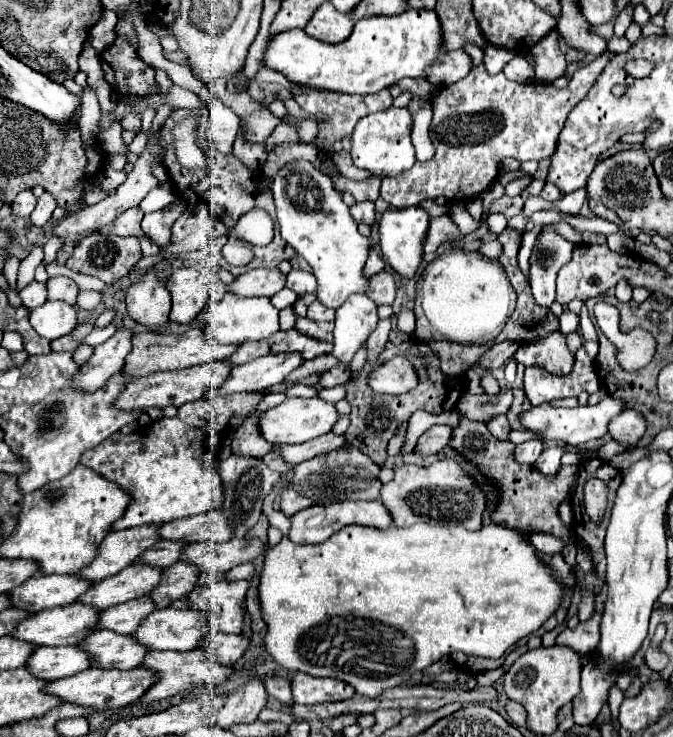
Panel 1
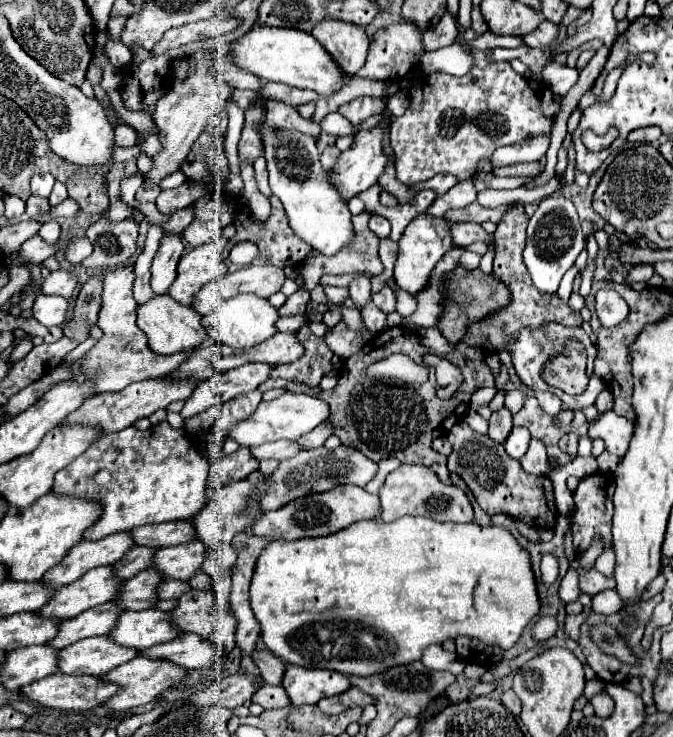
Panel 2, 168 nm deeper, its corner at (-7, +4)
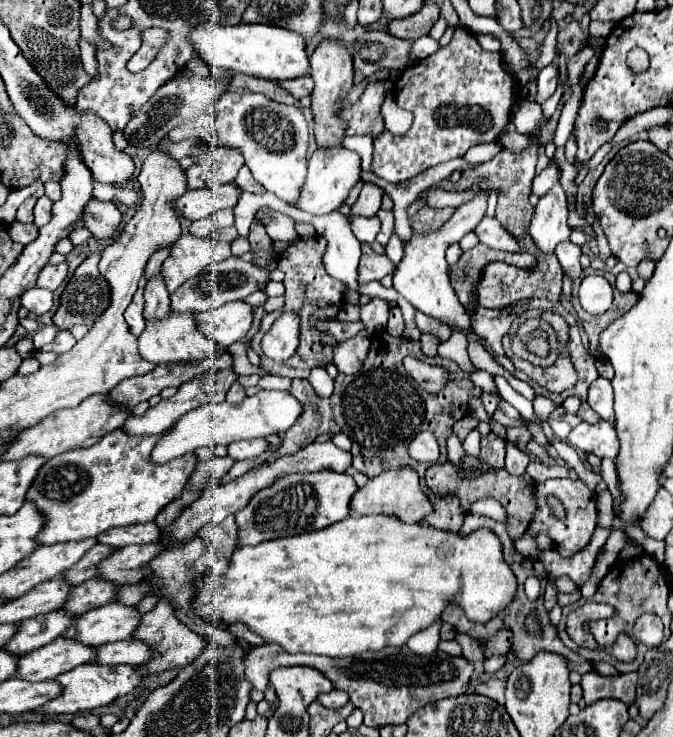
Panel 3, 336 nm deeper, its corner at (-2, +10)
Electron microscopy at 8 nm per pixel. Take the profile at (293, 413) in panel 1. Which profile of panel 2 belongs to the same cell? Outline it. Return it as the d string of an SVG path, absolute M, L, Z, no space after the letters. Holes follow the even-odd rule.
M284 392L282 396L270 402L262 400L250 418L224 430L224 436L236 440L240 446L246 446L246 448L252 448L264 442L274 442L274 440L298 440L300 436L314 430L318 424L326 422L326 418L328 418L328 404L324 400L308 394Z

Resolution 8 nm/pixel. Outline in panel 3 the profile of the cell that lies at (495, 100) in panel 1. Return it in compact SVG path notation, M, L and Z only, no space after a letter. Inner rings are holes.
M457 28L451 42L443 48L439 48L435 54L427 56L421 62L415 62L407 66L397 82L395 82L395 100L401 108L413 112L413 124L403 136L395 136L391 132L383 132L375 138L375 154L373 154L373 172L387 180L387 182L403 182L419 172L437 166L441 162L465 156L465 152L481 142L495 142L501 134L501 130L509 124L511 108L515 106L517 90L515 90L515 78L505 70L503 56L485 52L477 38L467 32L465 28Z

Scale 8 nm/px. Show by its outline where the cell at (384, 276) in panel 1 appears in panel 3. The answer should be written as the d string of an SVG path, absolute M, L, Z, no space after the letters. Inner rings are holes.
M371 298L371 302L361 308L361 322L371 334L383 330L387 326L387 318L389 318L389 302L383 298Z

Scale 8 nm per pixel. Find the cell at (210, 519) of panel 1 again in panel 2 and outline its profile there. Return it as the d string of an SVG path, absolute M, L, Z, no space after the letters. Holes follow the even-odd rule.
M162 522L162 524L148 524L138 526L130 532L136 546L148 548L162 548L162 546L178 546L184 542L192 542L196 538L196 530L192 522Z

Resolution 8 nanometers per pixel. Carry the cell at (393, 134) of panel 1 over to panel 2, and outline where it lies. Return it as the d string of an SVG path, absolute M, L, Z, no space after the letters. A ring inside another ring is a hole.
M384 126L358 132L354 136L354 144L348 150L340 152L336 164L330 168L330 172L332 172L332 186L338 190L338 194L340 194L340 198L344 202L348 202L356 194L368 190L374 182L378 182L380 174L384 172L384 168L388 164L388 158L382 152L382 132L384 132Z

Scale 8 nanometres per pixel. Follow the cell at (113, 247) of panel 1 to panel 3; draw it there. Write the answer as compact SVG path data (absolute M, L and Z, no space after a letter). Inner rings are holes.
M93 200L87 204L87 210L89 210L89 218L85 226L91 230L95 240L107 240L117 232L121 224L121 212L113 202Z

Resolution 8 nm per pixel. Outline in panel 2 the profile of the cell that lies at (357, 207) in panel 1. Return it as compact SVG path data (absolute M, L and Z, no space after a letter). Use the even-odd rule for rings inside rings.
M372 216L370 218L370 230L378 236L378 238L388 238L390 236L390 222L384 216Z

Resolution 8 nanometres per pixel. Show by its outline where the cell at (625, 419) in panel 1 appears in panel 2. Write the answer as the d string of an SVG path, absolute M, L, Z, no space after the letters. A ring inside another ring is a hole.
M606 412L588 428L588 438L590 440L602 438L606 444L606 450L610 454L616 454L622 458L628 450L628 444L632 438L632 428L634 428L632 420L618 416L614 412Z

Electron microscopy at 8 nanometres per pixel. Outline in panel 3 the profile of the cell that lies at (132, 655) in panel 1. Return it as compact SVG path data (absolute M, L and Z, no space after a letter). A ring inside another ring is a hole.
M57 638L51 644L21 656L17 678L23 680L49 680L63 672L69 672L75 666L89 664L97 656L97 648L81 644L73 638Z

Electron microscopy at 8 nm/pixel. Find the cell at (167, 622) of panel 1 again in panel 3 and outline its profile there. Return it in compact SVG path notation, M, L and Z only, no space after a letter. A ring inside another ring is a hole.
M111 602L79 616L79 624L63 636L79 640L87 646L103 646L109 642L129 640L141 624L141 614L133 606Z

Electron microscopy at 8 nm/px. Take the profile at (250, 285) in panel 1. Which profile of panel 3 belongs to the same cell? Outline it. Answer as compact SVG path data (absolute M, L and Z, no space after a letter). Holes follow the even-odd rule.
M227 258L219 264L209 264L199 276L187 280L183 286L179 286L173 294L171 294L171 308L175 312L205 312L211 308L219 308L231 300L241 300L247 298L249 294L257 292L261 284L269 282L269 272L259 268L253 262L245 262L241 258Z

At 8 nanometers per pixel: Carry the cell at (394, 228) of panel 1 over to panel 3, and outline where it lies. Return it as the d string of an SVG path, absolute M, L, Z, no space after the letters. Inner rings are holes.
M481 190L481 194L467 202L461 204L455 214L437 230L431 232L413 232L413 236L403 244L403 260L399 262L399 266L393 272L393 288L407 300L411 302L417 310L425 312L427 316L433 316L445 324L457 326L463 332L469 330L469 316L465 314L465 308L461 306L461 302L457 300L457 294L449 282L449 268L445 262L445 250L453 244L459 242L467 232L471 232L475 228L475 224L479 224L479 220L485 216L485 208L487 208L487 192Z

